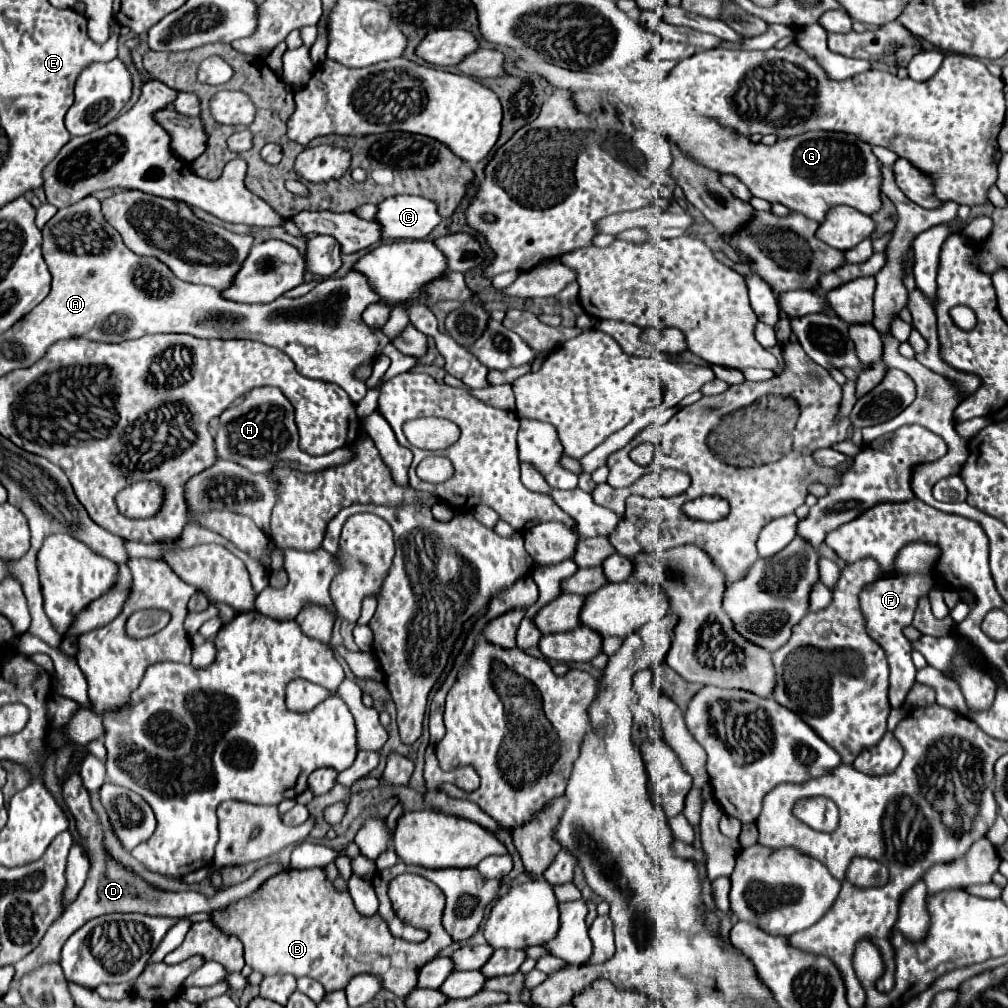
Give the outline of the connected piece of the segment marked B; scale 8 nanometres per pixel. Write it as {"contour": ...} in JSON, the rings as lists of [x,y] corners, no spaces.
{"contour":[[[322,868],[280,872],[268,878],[252,896],[224,910],[212,912],[212,922],[218,928],[222,928],[226,934],[238,936],[242,940],[246,964],[250,964],[254,970],[262,972],[264,976],[270,976],[270,974],[292,974],[296,978],[310,976],[318,980],[326,992],[334,992],[334,990],[344,990],[348,980],[354,978],[356,974],[372,974],[380,978],[382,988],[386,988],[388,992],[396,994],[402,1000],[408,998],[408,994],[416,988],[416,974],[420,972],[420,966],[428,964],[432,958],[438,956],[440,950],[452,944],[452,938],[446,934],[442,926],[432,928],[428,940],[420,944],[394,938],[388,932],[386,922],[378,914],[370,918],[364,918],[362,914],[358,914],[350,894],[338,892],[326,880],[326,874]]]}

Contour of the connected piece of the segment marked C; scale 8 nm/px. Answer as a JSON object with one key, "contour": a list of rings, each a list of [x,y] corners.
{"contour":[[[394,196],[378,204],[378,218],[384,240],[422,240],[442,220],[430,198]]]}

